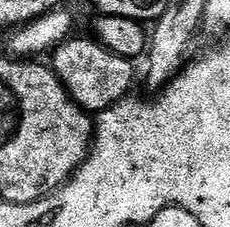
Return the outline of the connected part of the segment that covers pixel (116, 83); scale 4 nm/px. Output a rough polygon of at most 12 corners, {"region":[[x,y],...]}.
{"region":[[67,39],[51,67],[80,108],[132,93],[134,61],[96,39]]}

